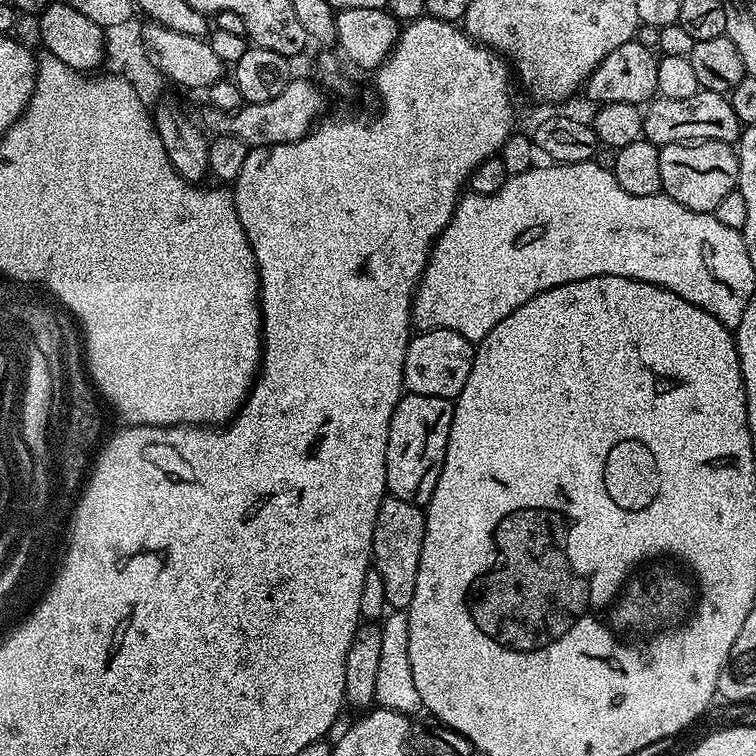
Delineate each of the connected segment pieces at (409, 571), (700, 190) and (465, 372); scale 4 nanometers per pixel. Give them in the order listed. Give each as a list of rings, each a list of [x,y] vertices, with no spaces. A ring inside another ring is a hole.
[[[391,494],[378,506],[378,518],[372,535],[372,564],[381,575],[385,602],[392,610],[406,610],[414,602],[414,586],[418,586],[418,562],[422,558],[425,509]]]
[[[698,140],[666,144],[660,148],[658,170],[662,174],[660,187],[663,195],[674,198],[682,206],[695,212],[715,213],[718,202],[726,194],[738,188],[737,149],[726,142],[717,140]]]
[[[429,328],[415,333],[408,341],[404,363],[404,387],[414,394],[426,394],[434,398],[455,401],[470,378],[470,366],[474,351],[473,341],[462,338],[454,330]],[[417,335],[417,336],[416,336]]]

